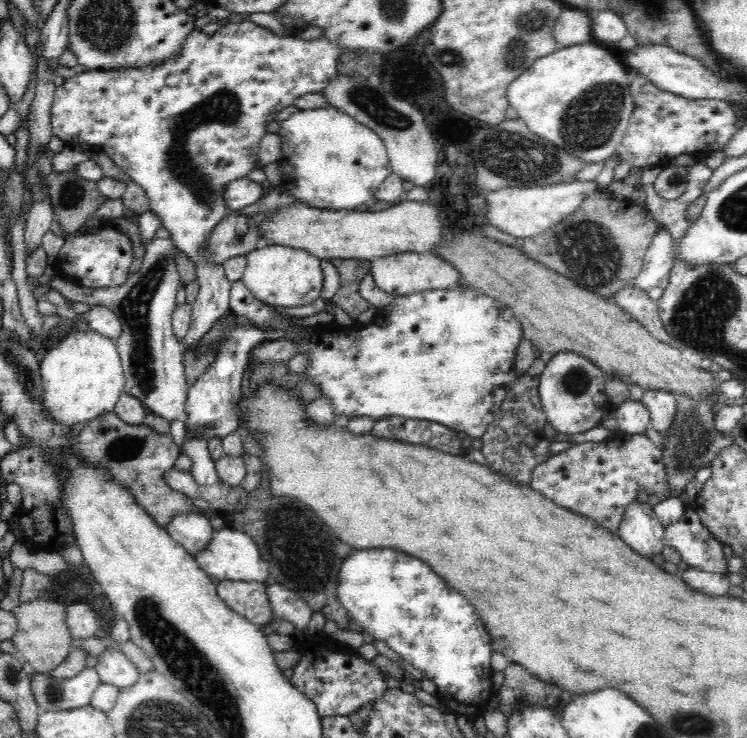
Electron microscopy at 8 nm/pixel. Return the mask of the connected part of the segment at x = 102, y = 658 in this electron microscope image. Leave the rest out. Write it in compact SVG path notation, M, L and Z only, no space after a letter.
M104 648L97 657L94 669L102 683L112 684L121 689L137 681L140 674L139 669L120 649Z

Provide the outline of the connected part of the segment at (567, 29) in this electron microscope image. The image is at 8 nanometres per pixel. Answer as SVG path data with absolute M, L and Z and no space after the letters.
M564 10L553 27L555 40L564 46L574 46L592 40L592 24L589 12Z

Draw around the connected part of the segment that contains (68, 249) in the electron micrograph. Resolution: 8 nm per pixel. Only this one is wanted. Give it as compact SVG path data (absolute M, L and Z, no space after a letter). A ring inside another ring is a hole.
M104 226L98 234L68 235L52 267L64 281L86 289L112 289L122 287L128 280L128 268L133 261L132 241L116 226Z

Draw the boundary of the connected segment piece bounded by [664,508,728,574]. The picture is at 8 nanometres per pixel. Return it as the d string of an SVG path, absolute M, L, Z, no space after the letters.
M688 508L678 522L664 530L665 544L674 548L689 568L728 574L722 543L703 527L693 508Z

